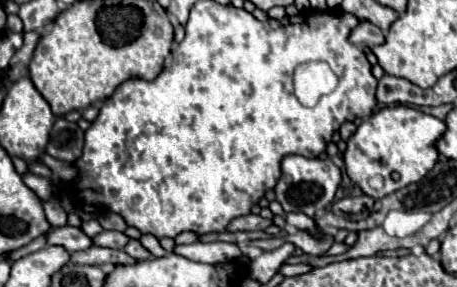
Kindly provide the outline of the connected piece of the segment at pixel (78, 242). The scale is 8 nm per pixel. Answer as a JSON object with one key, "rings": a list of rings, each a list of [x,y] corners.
{"rings":[[[55,227],[47,233],[47,245],[59,245],[63,249],[67,249],[69,253],[73,251],[81,251],[81,249],[89,249],[91,247],[91,239],[77,227]]]}

